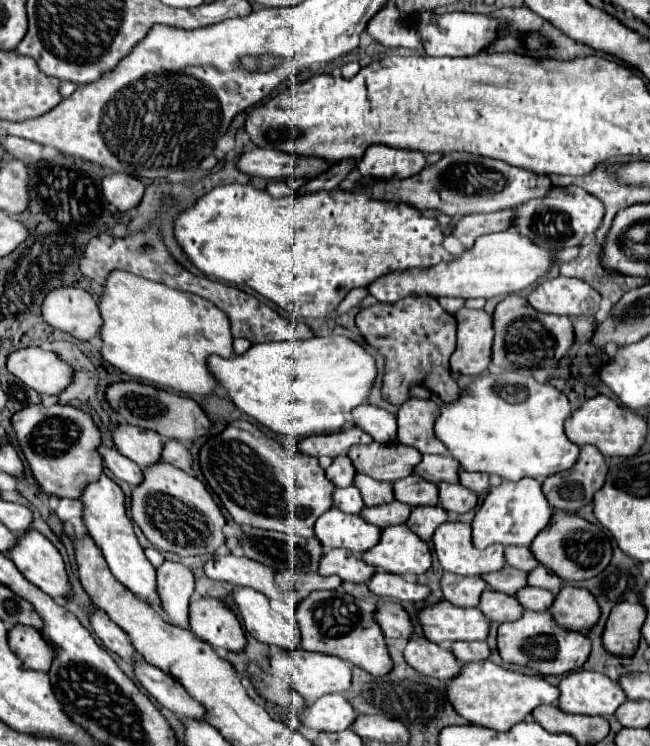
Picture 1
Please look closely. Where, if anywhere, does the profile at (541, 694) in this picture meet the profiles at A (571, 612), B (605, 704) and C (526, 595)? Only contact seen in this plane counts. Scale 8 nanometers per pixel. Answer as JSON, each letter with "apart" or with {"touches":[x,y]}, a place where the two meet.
{"A":"apart","B":{"touches":[557,695]},"C":"apart"}

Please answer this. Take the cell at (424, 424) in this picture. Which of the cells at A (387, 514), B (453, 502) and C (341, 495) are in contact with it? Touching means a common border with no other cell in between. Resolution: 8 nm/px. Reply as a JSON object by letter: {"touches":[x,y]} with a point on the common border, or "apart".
{"A":"apart","B":"apart","C":"apart"}

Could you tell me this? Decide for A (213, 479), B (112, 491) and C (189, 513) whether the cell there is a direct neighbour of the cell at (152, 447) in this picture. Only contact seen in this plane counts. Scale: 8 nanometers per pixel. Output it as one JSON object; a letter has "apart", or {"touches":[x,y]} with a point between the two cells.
{"A":"apart","B":"apart","C":{"touches":[151,464]}}

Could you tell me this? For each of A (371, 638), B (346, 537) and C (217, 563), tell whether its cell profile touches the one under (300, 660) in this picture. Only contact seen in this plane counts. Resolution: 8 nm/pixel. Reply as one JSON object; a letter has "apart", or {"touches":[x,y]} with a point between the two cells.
{"A":{"touches":[329,653]},"B":"apart","C":"apart"}

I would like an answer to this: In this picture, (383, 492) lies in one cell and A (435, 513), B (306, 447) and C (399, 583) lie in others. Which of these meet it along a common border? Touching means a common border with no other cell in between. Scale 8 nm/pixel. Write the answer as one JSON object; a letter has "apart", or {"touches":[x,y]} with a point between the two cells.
{"A":"apart","B":"apart","C":"apart"}

